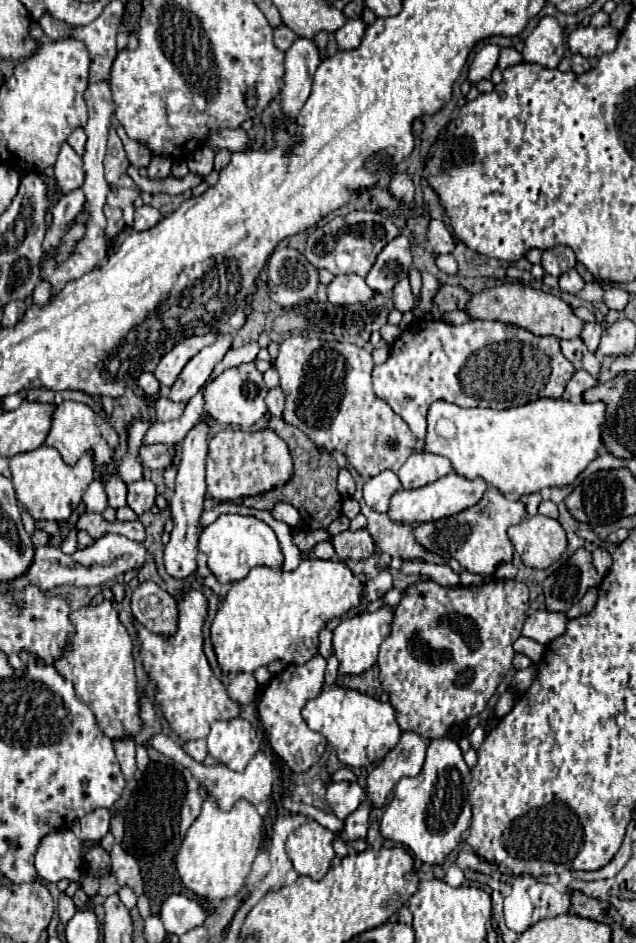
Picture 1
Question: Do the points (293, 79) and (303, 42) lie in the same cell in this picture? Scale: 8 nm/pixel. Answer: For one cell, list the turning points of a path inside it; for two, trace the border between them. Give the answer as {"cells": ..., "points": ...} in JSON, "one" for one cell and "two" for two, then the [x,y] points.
{"cells":"one","points":[[293,59]]}

